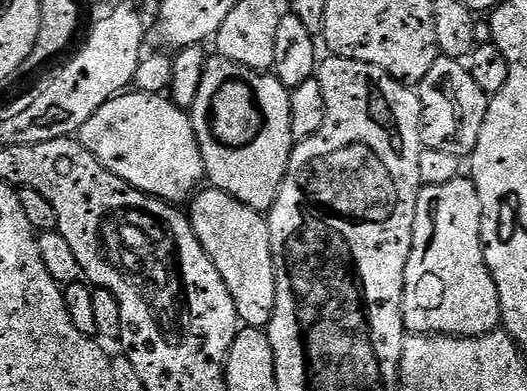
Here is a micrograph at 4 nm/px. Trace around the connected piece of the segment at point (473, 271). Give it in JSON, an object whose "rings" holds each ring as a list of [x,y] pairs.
{"rings":[[[461,175],[449,183],[424,185],[420,188],[413,219],[413,247],[409,251],[409,263],[405,263],[403,326],[407,328],[408,334],[483,337],[500,328],[497,287],[483,254],[482,218],[483,204],[470,176]]]}

